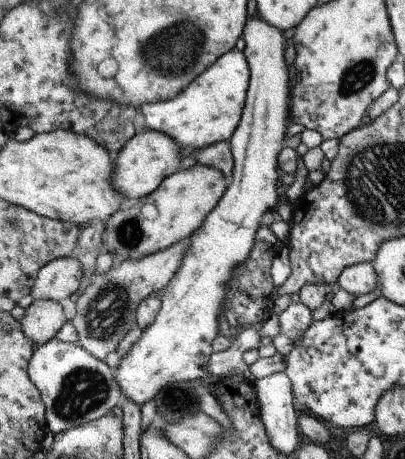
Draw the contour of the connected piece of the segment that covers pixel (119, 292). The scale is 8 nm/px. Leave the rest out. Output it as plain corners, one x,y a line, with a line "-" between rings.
187,238
173,243
165,250
157,251
155,254
145,255
141,259
125,259
115,263
111,269
102,275
93,276
90,284
86,287
83,294
76,301
75,317
69,322
76,328
78,343
84,346
92,355
99,360
105,360
111,352
116,352
119,343
133,330
139,327
136,319
136,310
140,304
145,302
151,295
159,295
163,288
167,286
172,276
176,274
183,262
187,250
191,246
191,241

